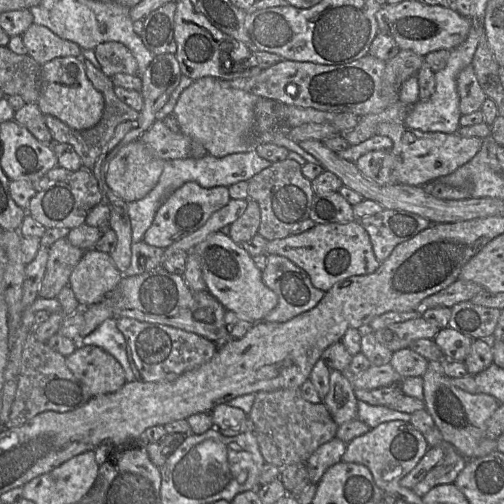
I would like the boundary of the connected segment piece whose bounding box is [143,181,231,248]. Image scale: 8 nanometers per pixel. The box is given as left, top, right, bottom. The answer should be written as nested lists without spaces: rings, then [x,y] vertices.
[[[186,182],[170,194],[157,210],[143,241],[151,246],[166,248],[175,241],[201,228],[209,217],[224,207],[231,199],[228,187],[203,188],[197,182]]]

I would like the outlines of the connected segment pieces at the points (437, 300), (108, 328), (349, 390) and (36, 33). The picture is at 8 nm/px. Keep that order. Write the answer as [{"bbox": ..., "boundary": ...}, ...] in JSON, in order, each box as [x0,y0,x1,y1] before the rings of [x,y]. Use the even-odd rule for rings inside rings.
[{"bbox":[416,279,484,315],"boundary":[[[457,279],[445,289],[423,299],[416,311],[422,315],[426,310],[435,307],[449,307],[463,301],[470,301],[484,288],[472,281]]]},{"bbox":[77,318,136,382],"boundary":[[[116,318],[104,320],[93,332],[77,341],[77,347],[82,345],[94,345],[111,354],[122,366],[125,372],[126,382],[136,380],[130,367],[124,335],[118,329]]]},{"bbox":[323,370,358,426],"boundary":[[[331,370],[329,375],[329,391],[323,399],[323,403],[338,426],[357,418],[357,402],[358,400],[355,397],[351,382],[345,378],[341,371]]]},{"bbox":[21,23,82,65],"boundary":[[[33,23],[21,37],[27,54],[40,65],[57,57],[82,55],[82,49],[76,43],[59,37],[40,24]]]}]

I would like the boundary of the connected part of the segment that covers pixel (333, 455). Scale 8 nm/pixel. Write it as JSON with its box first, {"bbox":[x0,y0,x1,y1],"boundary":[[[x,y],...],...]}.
{"bbox":[306,438,347,484],"boundary":[[[334,438],[321,445],[306,461],[309,478],[312,484],[317,484],[326,470],[341,461],[347,443]]]}

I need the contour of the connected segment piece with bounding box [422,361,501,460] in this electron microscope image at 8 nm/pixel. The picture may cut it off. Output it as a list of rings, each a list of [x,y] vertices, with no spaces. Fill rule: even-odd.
[[[429,361],[422,376],[425,409],[433,418],[443,438],[451,443],[465,459],[486,456],[497,450],[497,439],[487,437],[487,424],[501,404],[496,398],[485,393],[470,394],[450,382],[445,373],[445,362]]]

